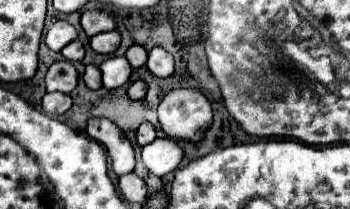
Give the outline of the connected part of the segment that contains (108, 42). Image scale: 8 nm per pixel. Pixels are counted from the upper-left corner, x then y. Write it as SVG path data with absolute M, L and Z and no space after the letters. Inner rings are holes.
M108 31L108 33L100 33L100 35L94 35L90 39L90 47L96 51L96 53L114 53L118 47L120 47L120 33L118 31Z

